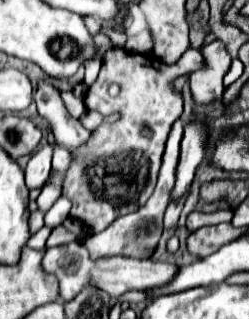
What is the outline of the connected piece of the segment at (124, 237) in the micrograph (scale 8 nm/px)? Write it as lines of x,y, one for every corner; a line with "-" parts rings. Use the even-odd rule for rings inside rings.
177,120
173,124
173,130
171,130
167,146
165,146
163,166
161,166
161,172
159,172
155,192
151,194
151,198
147,200
145,206
141,206
133,214
117,218
103,232
83,240
83,246
87,246
91,258
103,258
103,256
115,256
115,254
133,256
133,258
147,258
147,250
157,246
157,242
163,234
163,212
165,212
165,206
169,204
169,196
171,196
171,190
175,186
175,168
177,168
177,162
179,162
179,142
181,142
181,138
183,138
183,124

